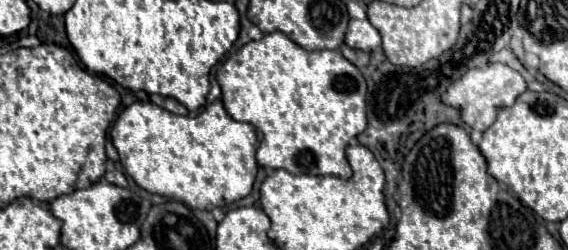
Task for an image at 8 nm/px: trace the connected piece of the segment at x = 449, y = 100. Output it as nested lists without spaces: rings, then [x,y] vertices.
[[[490,63],[484,69],[470,69],[462,79],[452,83],[448,87],[448,91],[442,95],[442,101],[446,105],[458,107],[462,111],[464,121],[472,129],[484,131],[496,121],[496,113],[500,113],[500,109],[504,109],[508,105],[514,105],[516,97],[520,97],[520,93],[524,93],[524,91],[528,91],[528,85],[518,71],[514,71],[512,67],[508,67],[504,63]]]

